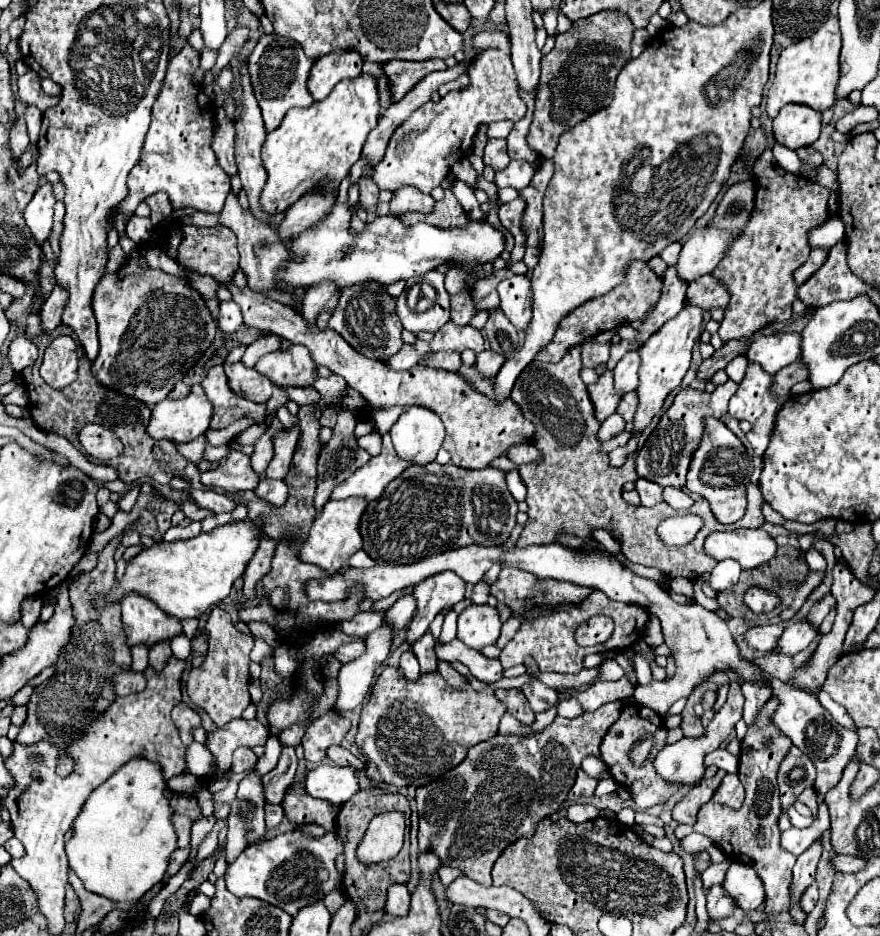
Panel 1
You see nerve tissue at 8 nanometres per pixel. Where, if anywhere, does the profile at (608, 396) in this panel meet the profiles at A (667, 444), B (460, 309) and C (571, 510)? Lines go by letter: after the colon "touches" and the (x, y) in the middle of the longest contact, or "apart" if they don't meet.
A: apart
B: apart
C: touches (593, 404)

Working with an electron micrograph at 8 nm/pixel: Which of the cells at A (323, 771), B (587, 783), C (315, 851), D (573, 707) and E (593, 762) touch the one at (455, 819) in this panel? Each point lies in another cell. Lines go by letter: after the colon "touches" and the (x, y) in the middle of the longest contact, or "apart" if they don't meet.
A: apart
B: touches (573, 784)
C: apart
D: touches (570, 717)
E: touches (587, 756)

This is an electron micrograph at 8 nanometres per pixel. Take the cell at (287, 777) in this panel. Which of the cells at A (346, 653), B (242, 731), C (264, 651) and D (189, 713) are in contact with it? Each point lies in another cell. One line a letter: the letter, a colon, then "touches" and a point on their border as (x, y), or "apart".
A: apart
B: apart
C: apart
D: apart

